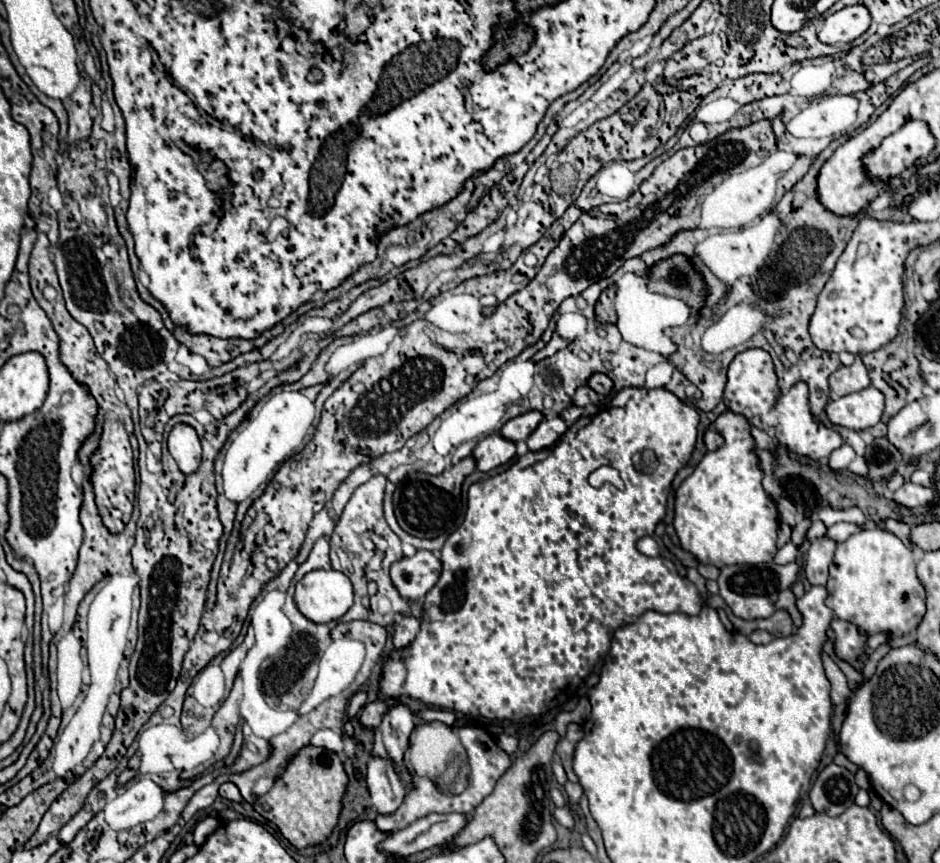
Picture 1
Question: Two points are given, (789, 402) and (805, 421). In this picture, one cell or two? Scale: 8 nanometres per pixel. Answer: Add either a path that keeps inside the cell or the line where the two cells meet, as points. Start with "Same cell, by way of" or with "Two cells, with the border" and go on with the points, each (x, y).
Same cell, by way of (797, 411)

